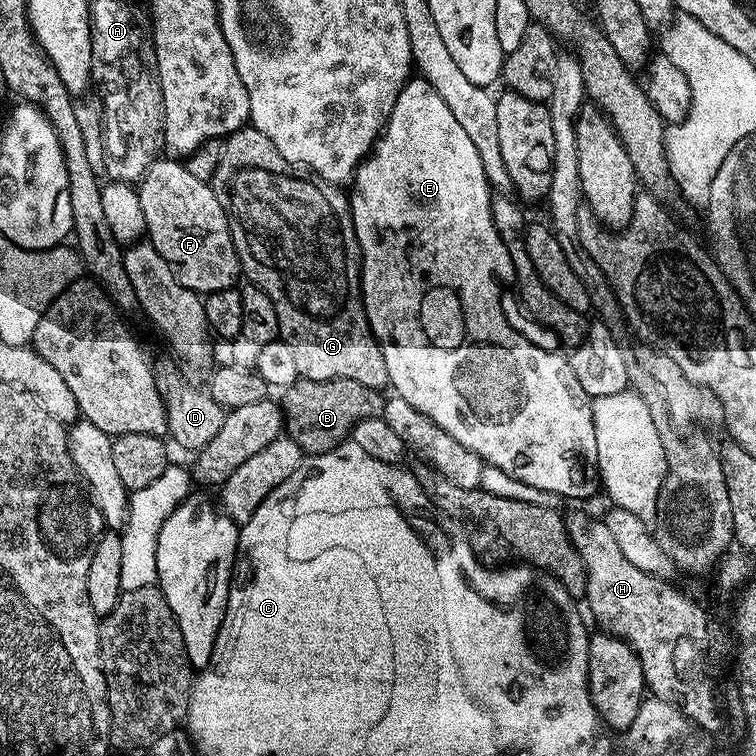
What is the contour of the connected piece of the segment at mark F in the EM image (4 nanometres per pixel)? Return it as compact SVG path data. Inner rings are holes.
M157 158L144 171L144 177L138 181L138 191L142 210L145 211L147 239L166 258L166 262L182 282L182 286L197 294L207 294L214 290L226 290L237 283L241 275L240 259L236 257L236 247L232 241L232 231L228 228L228 216L218 202L211 183L194 178L190 170L179 159Z

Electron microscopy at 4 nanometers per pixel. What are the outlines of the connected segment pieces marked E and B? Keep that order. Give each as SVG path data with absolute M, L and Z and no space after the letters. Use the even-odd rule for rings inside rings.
M423 78L409 79L402 94L398 94L398 102L394 102L394 110L384 124L384 130L376 139L371 153L356 167L356 174L350 181L351 188L352 221L356 241L360 247L360 296L364 300L364 317L368 319L368 328L373 338L380 344L382 358L386 358L391 391L406 398L406 402L410 402L414 410L422 410L426 418L438 422L438 426L442 426L446 434L453 436L457 442L462 442L466 450L474 450L474 454L478 454L478 458L485 464L498 466L498 470L506 470L510 478L518 478L518 482L526 482L526 486L534 486L558 498L569 496L572 500L584 500L587 496L594 495L596 488L598 492L593 397L588 396L586 390L582 390L567 355L560 356L559 351L536 346L518 330L514 330L506 320L500 305L500 296L505 287L504 280L513 279L512 263L510 254L498 234L498 226L494 226L492 217L494 189L488 183L477 147L470 142L469 135L462 130L461 123L451 114L449 107L438 96L437 90ZM452 232L460 232L460 241L457 242L456 248L452 248Z
M354 378L333 380L295 380L283 389L282 409L286 434L305 454L329 452L351 437L352 428L362 419L380 418L384 415L385 393L378 388L362 386Z

